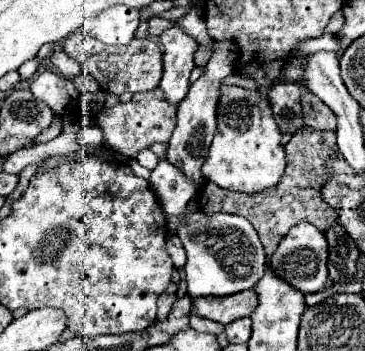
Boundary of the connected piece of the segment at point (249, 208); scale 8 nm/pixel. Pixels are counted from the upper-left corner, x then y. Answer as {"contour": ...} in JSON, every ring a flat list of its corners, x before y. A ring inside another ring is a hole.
{"contour":[[310,127,298,129,286,145,288,165,278,185,260,193,246,195,246,193,232,193,232,191,220,189,218,185,212,185,208,181,204,189,200,189,198,205,204,213,210,213,210,215,224,211,224,213,246,217,252,223,252,227,256,227,256,233,266,249,266,255,270,257,272,251,276,251,276,245,280,243,280,239,288,233,288,229,298,225,300,221,308,221,316,225,320,231,328,231,330,227,338,223,336,209,332,209,322,199,322,193,320,193,320,189,326,185,324,181,328,181,330,177,330,169,326,167,326,161,336,159,338,155,340,151,336,145,334,131,316,131]]}

